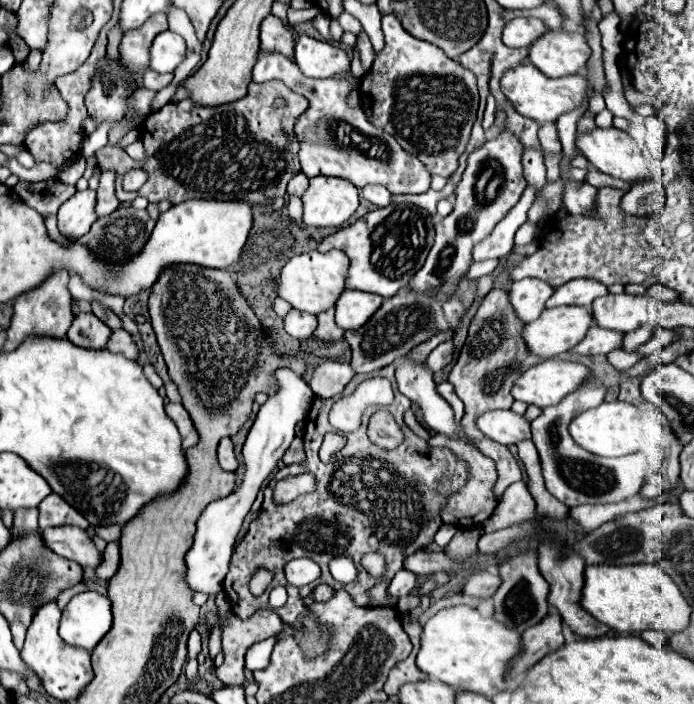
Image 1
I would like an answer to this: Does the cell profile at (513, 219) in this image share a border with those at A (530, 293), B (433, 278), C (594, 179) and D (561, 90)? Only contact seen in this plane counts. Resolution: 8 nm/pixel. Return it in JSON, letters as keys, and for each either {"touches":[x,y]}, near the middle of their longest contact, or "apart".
{"A":"apart","B":{"touches":[496,224]},"C":"apart","D":"apart"}

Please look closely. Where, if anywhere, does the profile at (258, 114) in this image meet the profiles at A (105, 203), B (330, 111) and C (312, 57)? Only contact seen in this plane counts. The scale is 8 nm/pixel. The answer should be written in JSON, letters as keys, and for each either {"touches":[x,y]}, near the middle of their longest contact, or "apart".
{"A":{"touches":[114,183]},"B":{"touches":[296,118]},"C":"apart"}

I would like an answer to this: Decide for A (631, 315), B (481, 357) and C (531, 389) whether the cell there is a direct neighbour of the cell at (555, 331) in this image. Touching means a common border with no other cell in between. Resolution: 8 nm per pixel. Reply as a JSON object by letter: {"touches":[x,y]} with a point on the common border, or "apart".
{"A":{"touches":[591,316]},"B":{"touches":[526,346]},"C":{"touches":[548,358]}}

